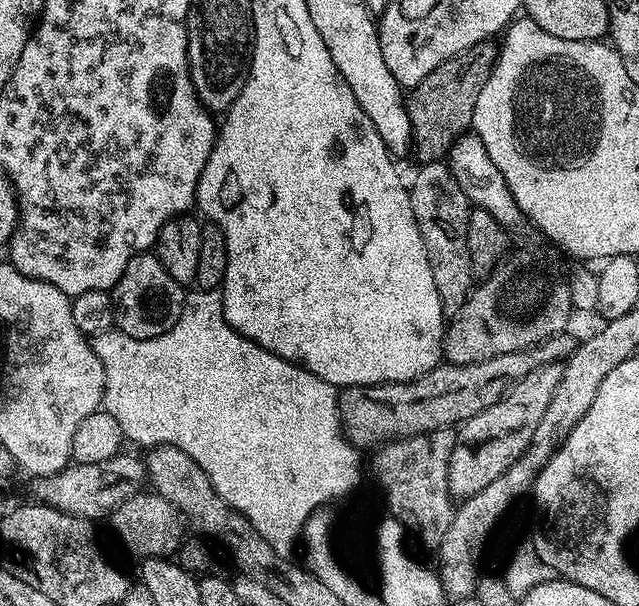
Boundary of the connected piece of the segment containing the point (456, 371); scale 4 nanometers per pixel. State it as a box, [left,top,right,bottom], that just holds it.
[338,334,576,450]

